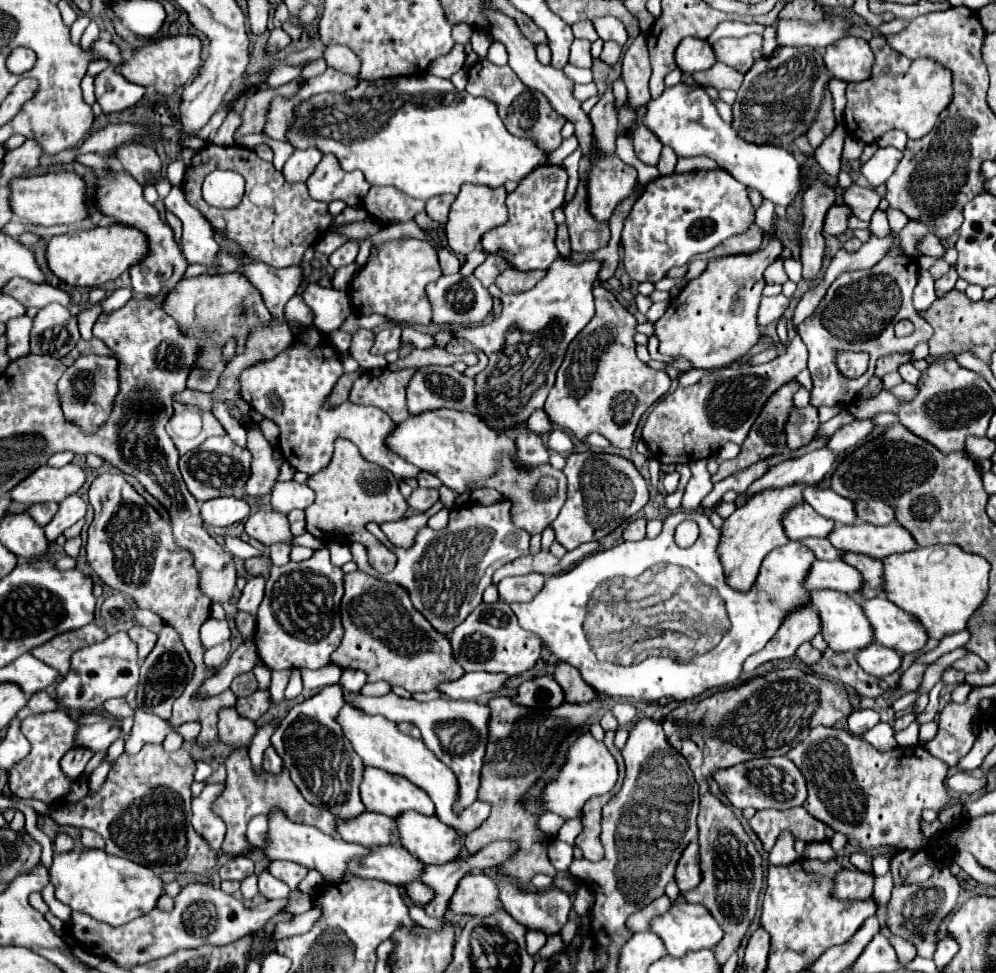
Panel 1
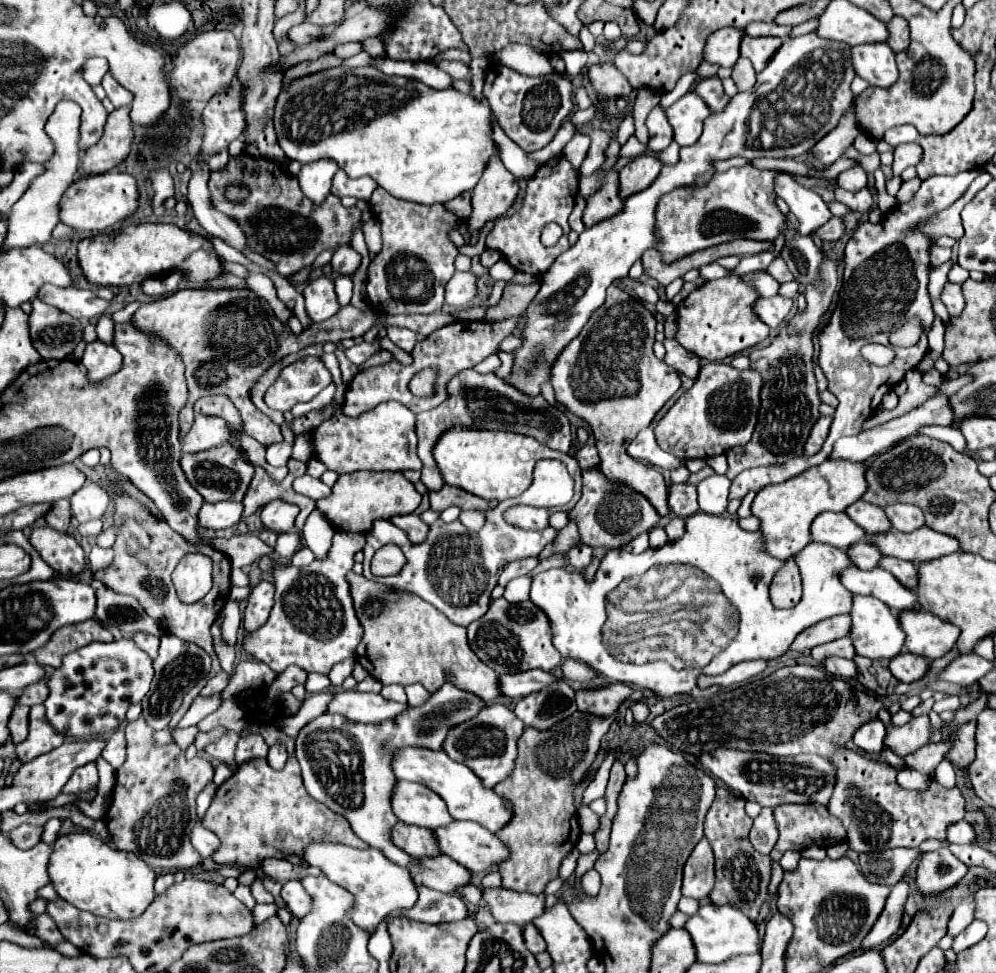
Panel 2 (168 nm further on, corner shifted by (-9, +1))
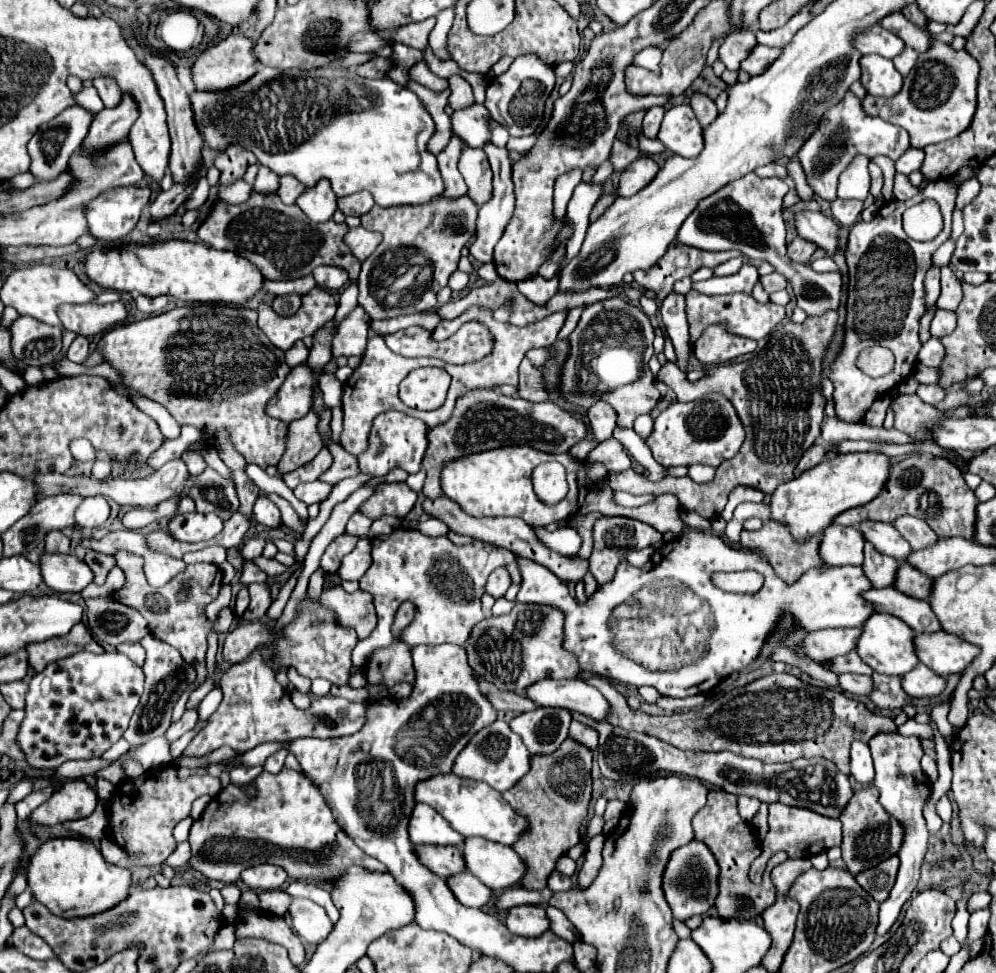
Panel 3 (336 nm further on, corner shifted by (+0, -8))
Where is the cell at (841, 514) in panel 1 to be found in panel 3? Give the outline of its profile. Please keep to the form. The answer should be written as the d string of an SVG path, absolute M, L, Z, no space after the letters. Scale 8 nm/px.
M864 520L864 522L860 522L858 530L862 532L864 540L870 542L878 552L888 554L888 556L896 558L898 562L904 562L908 552L912 550L910 544L898 534L898 530L892 524Z

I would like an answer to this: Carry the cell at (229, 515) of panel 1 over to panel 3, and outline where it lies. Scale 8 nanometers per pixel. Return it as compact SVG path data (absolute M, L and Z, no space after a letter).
M182 514L170 520L170 532L172 538L180 542L200 542L200 540L210 540L216 534L222 532L224 520L218 518L216 514Z

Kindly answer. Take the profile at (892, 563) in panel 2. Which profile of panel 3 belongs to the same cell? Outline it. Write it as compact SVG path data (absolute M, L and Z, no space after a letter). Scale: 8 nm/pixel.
M902 562L896 570L896 580L894 580L894 588L898 588L900 592L914 596L914 598L922 598L926 600L930 594L930 580L926 574L920 574L916 568L910 568L906 562Z

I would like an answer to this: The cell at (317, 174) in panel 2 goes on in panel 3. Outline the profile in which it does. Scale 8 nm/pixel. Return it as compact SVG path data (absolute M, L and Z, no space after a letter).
M322 178L304 190L302 196L296 198L296 204L312 222L326 222L336 210L336 194L330 190L330 182Z

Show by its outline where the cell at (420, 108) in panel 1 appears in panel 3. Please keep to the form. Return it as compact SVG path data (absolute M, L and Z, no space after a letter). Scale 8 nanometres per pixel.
M264 66L250 80L246 80L242 86L236 86L234 90L224 90L222 94L198 94L198 92L192 92L190 94L190 102L192 102L196 124L198 124L198 128L204 134L204 144L206 146L210 146L212 150L222 150L222 146L226 146L228 142L242 142L242 146L250 146L250 150L254 150L254 154L256 154L260 164L268 166L270 170L274 170L280 176L292 174L304 186L314 186L320 178L328 178L330 184L332 184L332 190L336 192L336 196L348 196L348 194L354 194L354 192L360 192L360 190L368 190L374 196L374 202L378 206L428 204L428 202L432 202L432 198L444 194L444 182L442 182L442 176L440 176L440 170L438 170L436 156L428 150L428 140L436 132L436 124L434 124L430 112L426 110L424 102L416 94L412 94L408 88L398 86L396 82L392 82L388 78L368 80L368 78L360 78L354 70L336 70L336 68L274 70L274 68L266 68Z

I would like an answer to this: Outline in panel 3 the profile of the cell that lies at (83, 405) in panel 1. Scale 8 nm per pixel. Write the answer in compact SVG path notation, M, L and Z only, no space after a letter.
M78 336L78 338L72 342L70 350L68 350L68 360L70 360L70 362L76 362L76 364L82 364L82 362L88 360L88 356L90 356L88 338Z

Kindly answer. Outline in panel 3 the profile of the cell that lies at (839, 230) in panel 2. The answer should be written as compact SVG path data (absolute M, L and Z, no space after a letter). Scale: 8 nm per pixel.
M794 238L790 244L790 258L794 258L796 262L808 262L812 258L812 254L818 250L818 246L810 240L804 240L804 238Z

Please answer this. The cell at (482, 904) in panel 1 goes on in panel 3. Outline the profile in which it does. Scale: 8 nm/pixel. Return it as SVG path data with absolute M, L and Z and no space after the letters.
M522 904L508 910L506 928L512 934L520 936L536 936L548 930L548 918L544 906L538 904Z

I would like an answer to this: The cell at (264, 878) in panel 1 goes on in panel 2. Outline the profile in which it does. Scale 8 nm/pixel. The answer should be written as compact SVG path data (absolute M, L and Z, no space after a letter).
M287 881L283 885L283 891L281 891L281 897L285 899L287 907L291 909L291 913L301 919L303 915L307 915L311 911L311 895L303 889L301 881Z

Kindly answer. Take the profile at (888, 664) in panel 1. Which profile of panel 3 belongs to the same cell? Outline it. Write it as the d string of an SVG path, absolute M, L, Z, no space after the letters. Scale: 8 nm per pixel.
M918 664L914 666L914 670L906 672L902 676L902 688L906 690L908 696L912 698L928 698L928 696L936 696L944 690L946 680L938 674L934 674L928 666Z

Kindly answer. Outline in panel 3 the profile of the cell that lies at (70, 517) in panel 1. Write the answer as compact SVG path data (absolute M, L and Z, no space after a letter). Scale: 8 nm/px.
M92 496L92 498L84 498L82 504L76 508L76 524L80 524L82 528L100 528L110 516L110 506L102 496Z

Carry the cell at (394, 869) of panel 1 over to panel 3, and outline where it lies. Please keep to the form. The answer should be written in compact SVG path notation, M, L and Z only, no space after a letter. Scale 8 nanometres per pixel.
M468 870L448 876L446 884L452 890L454 898L468 908L482 908L486 902L492 900L492 890L478 882L478 878L474 878L472 874L468 874Z

